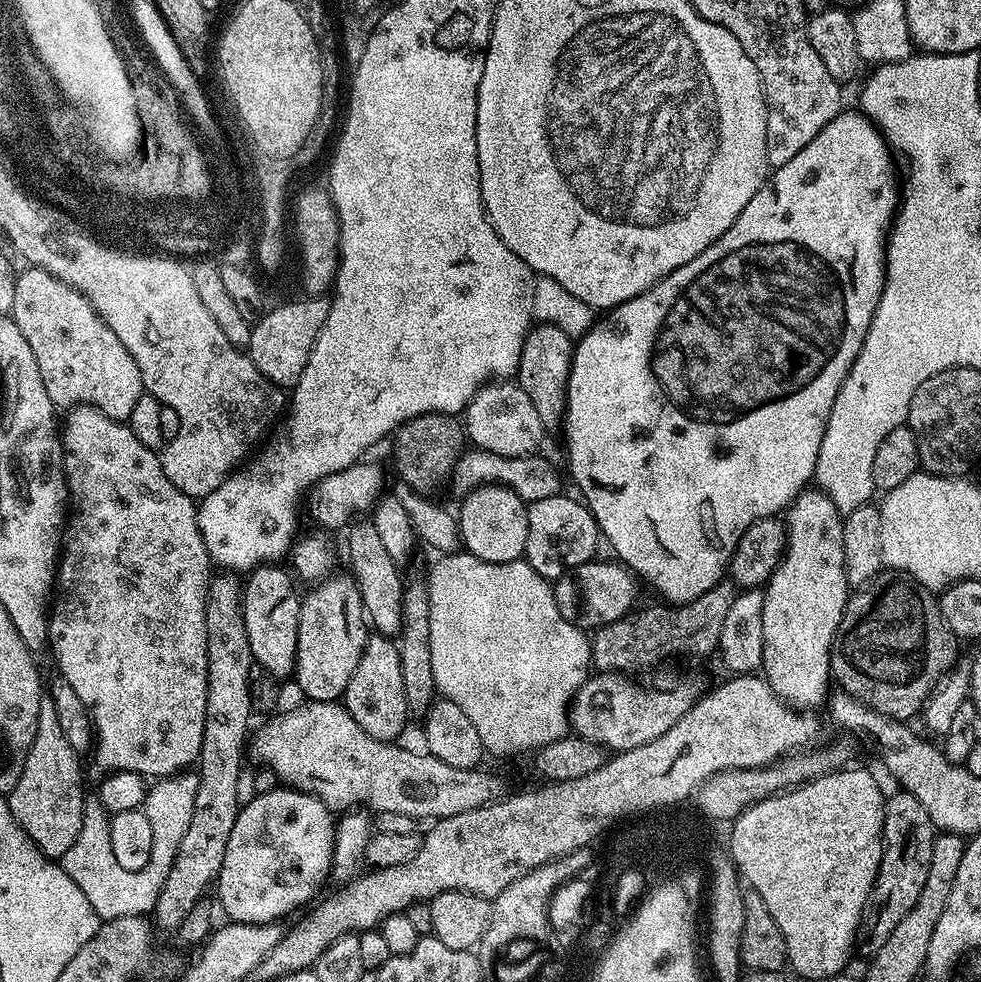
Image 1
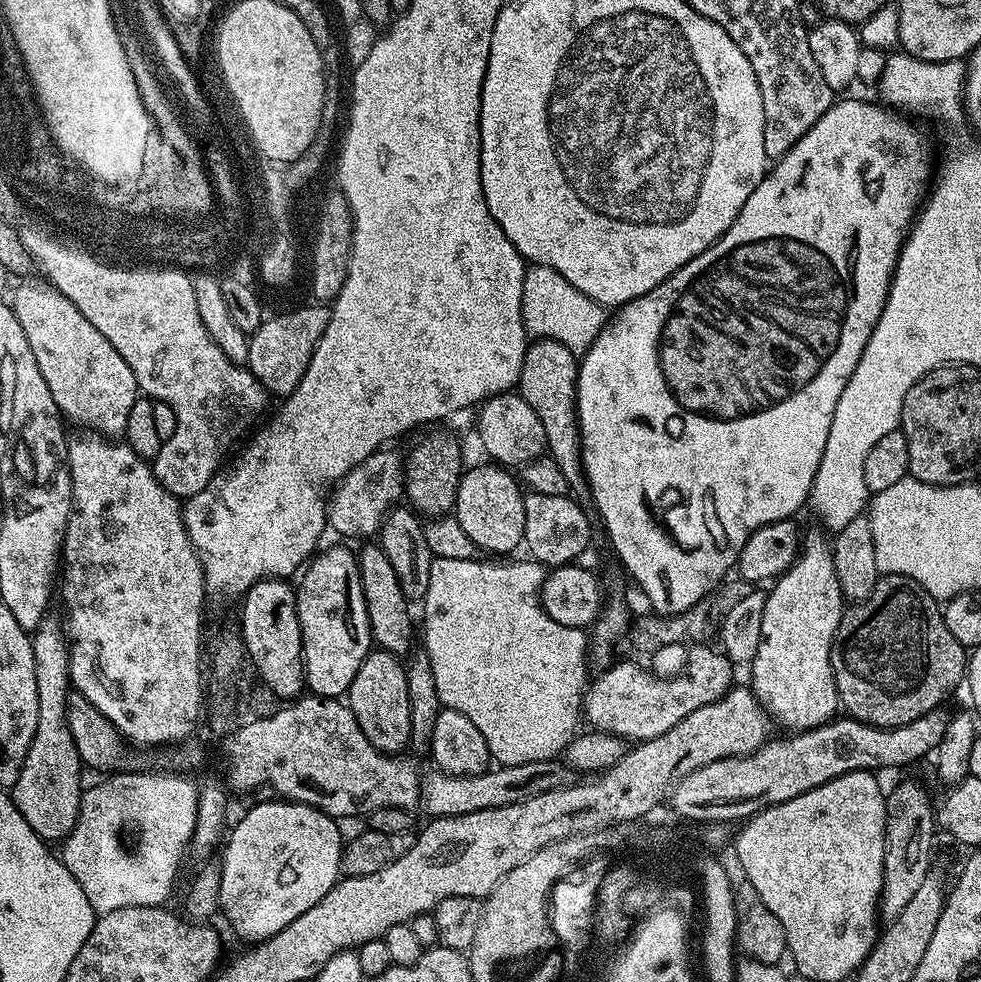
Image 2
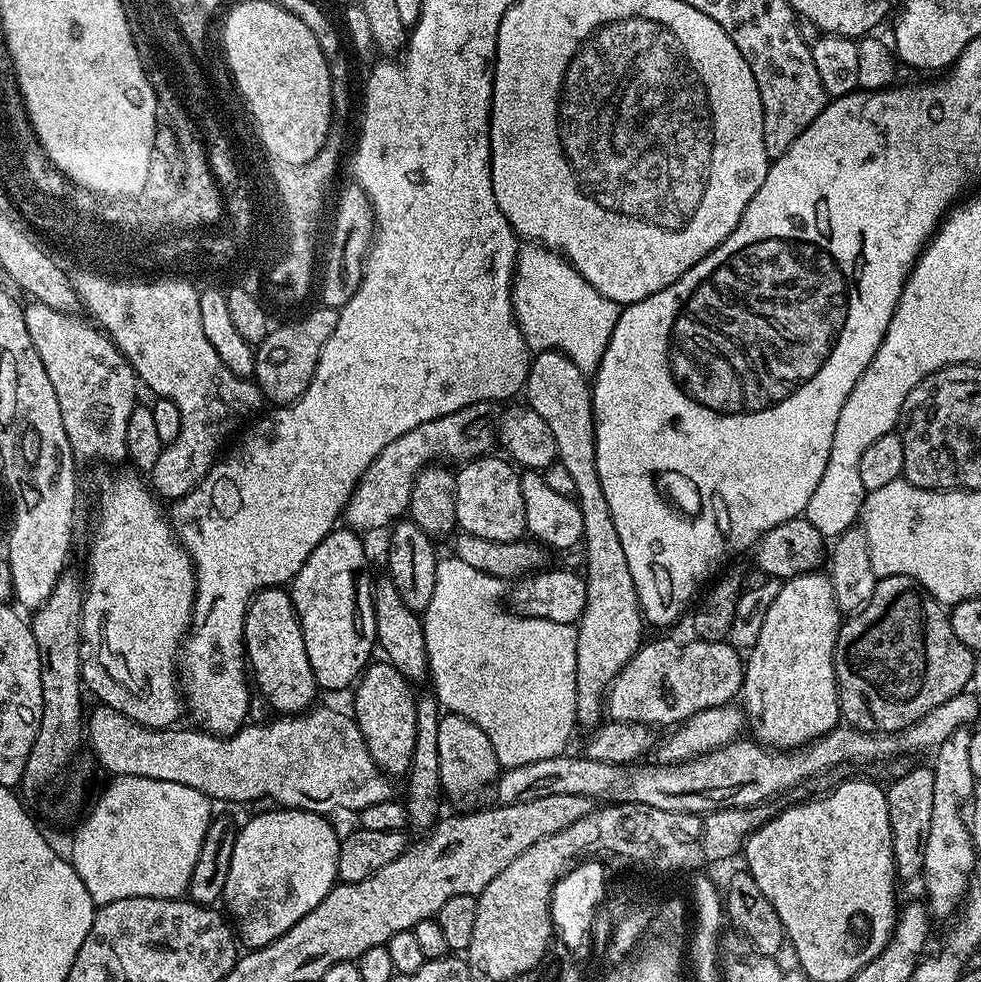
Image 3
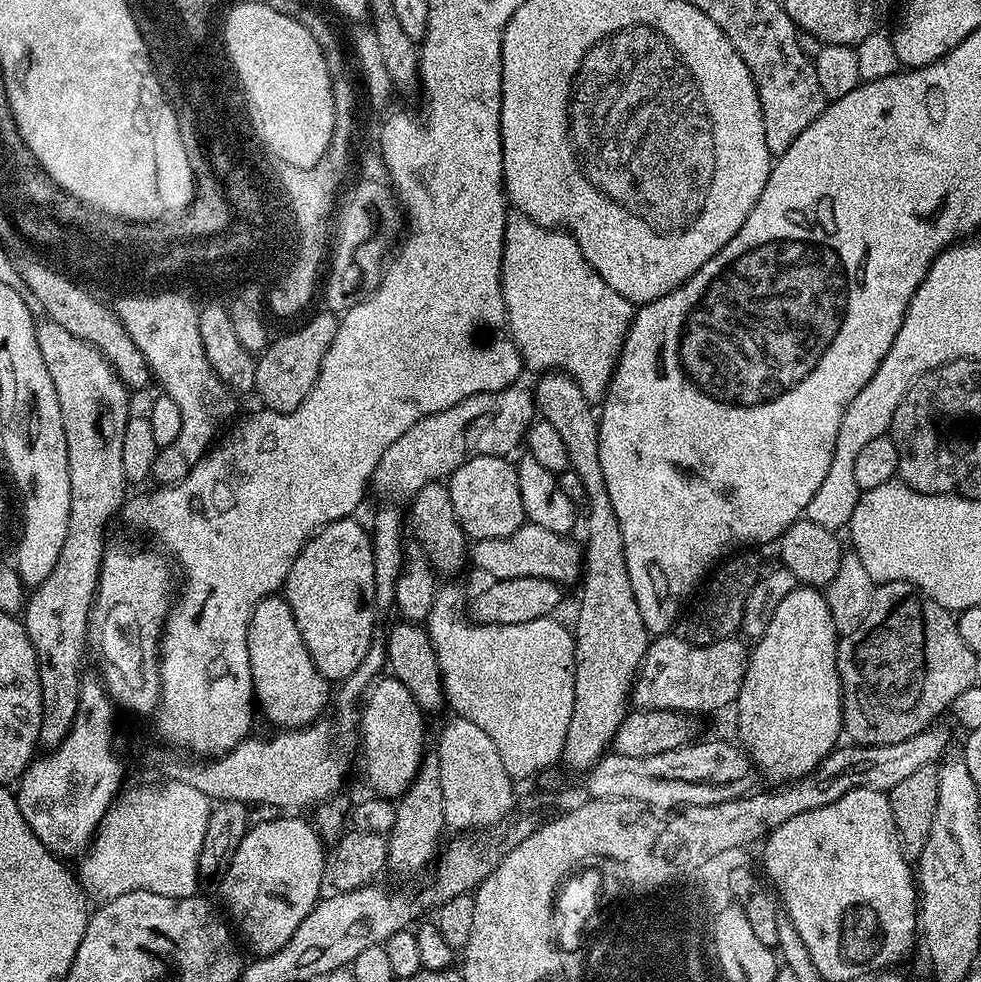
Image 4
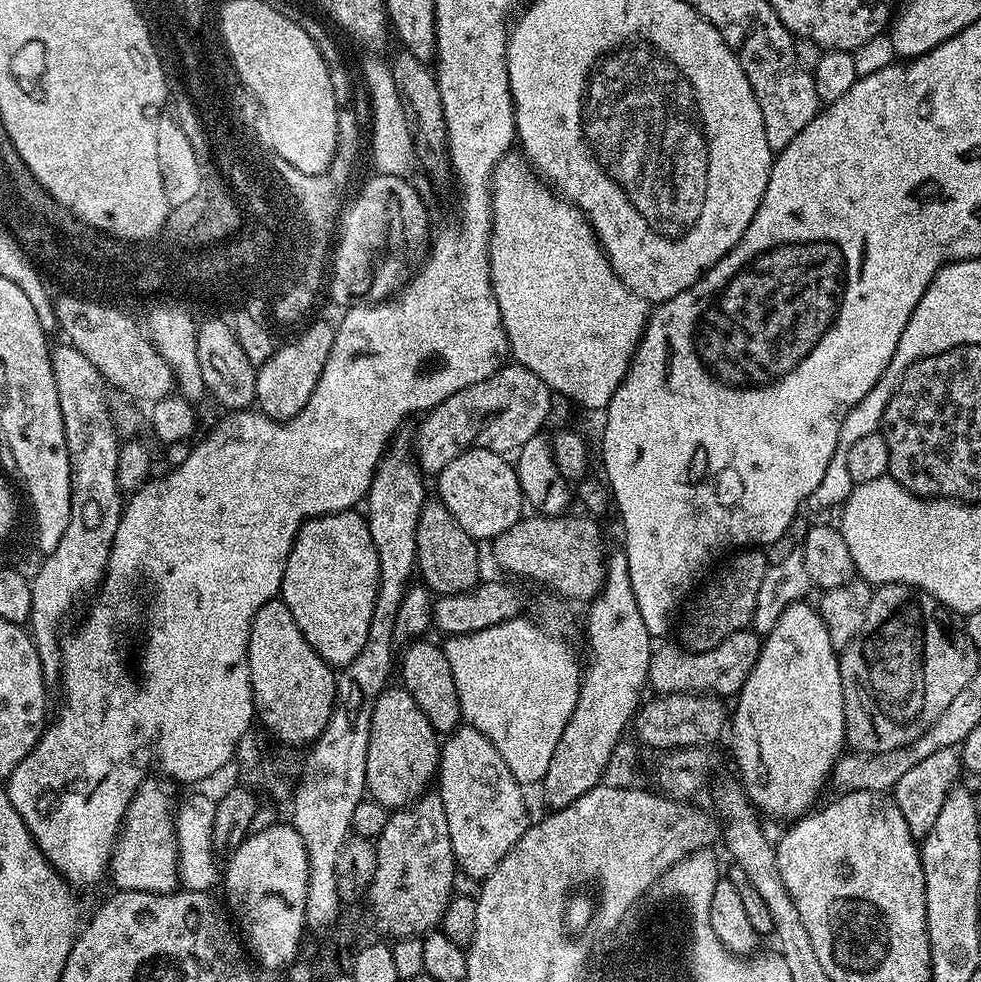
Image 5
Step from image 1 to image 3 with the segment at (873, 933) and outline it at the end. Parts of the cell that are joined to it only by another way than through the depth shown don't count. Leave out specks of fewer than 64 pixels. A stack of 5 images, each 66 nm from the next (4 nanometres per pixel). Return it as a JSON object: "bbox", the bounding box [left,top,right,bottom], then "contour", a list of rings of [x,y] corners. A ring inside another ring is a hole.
{"bbox":[887,767,934,881],"contour":[[[931,767],[912,768],[904,772],[892,785],[887,785],[890,830],[894,846],[894,866],[901,881],[921,875],[926,862],[926,838],[930,834],[930,818],[934,814],[934,774]]]}

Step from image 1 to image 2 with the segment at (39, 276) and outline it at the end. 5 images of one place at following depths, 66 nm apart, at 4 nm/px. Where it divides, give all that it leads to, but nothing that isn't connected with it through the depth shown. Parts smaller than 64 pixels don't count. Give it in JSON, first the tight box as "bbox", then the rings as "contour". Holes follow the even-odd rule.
{"bbox":[10,279,138,438],"contour":[[[43,279],[40,280],[28,280],[18,285],[16,293],[10,297],[10,303],[18,318],[18,326],[22,326],[22,334],[26,334],[26,342],[30,342],[30,350],[34,350],[38,370],[42,370],[42,378],[46,378],[50,394],[54,394],[61,417],[69,421],[72,419],[76,426],[83,426],[109,438],[119,437],[126,426],[126,418],[130,418],[130,406],[134,406],[138,398],[136,379],[130,366],[126,366],[126,358],[114,350],[105,335],[86,318],[86,314],[82,314],[82,310],[78,310],[78,306],[74,306],[74,302],[70,302],[70,298]]]}

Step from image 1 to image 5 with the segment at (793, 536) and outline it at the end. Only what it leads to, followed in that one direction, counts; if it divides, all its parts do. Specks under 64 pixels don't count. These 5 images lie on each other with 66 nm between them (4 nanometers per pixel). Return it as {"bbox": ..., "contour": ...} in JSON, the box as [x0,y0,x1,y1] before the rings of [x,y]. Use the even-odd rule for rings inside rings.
{"bbox":[730,602,846,822],"contour":[[[799,602],[790,605],[782,612],[777,620],[777,624],[767,635],[763,637],[758,662],[754,662],[754,670],[750,670],[750,678],[740,687],[738,695],[735,697],[736,713],[730,716],[730,732],[732,728],[732,756],[736,759],[738,779],[744,786],[744,793],[751,798],[752,805],[755,806],[765,817],[773,816],[776,820],[788,820],[795,822],[805,814],[813,811],[816,799],[820,796],[820,791],[825,791],[828,783],[828,776],[832,772],[836,761],[840,759],[846,748],[844,739],[844,691],[842,690],[842,678],[840,677],[840,658],[838,649],[830,642],[830,634],[826,630],[826,622],[822,622],[819,611],[812,608],[808,602]]]}

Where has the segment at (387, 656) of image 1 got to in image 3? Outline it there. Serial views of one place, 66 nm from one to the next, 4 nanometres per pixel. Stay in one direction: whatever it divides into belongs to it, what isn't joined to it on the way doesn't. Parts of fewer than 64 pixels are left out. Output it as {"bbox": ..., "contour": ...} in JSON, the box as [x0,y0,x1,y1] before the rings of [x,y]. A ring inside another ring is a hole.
{"bbox":[354,663,417,778],"contour":[[[369,663],[355,685],[356,712],[354,711],[354,719],[357,726],[360,727],[366,746],[380,771],[389,778],[403,777],[412,764],[414,754],[417,693],[410,681],[402,674],[398,674],[398,670],[394,670],[392,664],[376,663]]]}

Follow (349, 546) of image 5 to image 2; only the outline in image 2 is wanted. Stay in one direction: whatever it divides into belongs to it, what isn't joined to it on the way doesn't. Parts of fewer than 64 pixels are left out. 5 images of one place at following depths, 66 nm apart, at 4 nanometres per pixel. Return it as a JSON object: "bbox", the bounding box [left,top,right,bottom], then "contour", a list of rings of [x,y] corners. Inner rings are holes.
{"bbox":[295,548,374,697],"contour":[[[348,548],[317,551],[303,569],[300,584],[295,585],[296,613],[304,655],[304,683],[314,696],[343,697],[350,682],[354,682],[354,674],[358,674],[358,666],[362,666],[374,648],[356,557],[357,553]]]}

